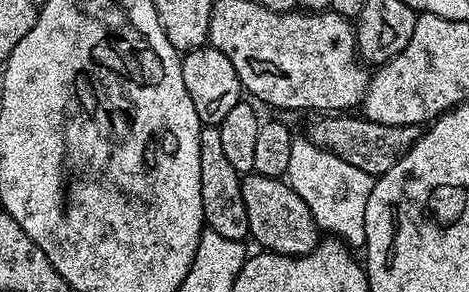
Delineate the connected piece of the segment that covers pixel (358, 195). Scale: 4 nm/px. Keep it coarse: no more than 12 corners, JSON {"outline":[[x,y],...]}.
{"outline":[[296,138],[285,179],[319,229],[366,245],[376,177]]}

